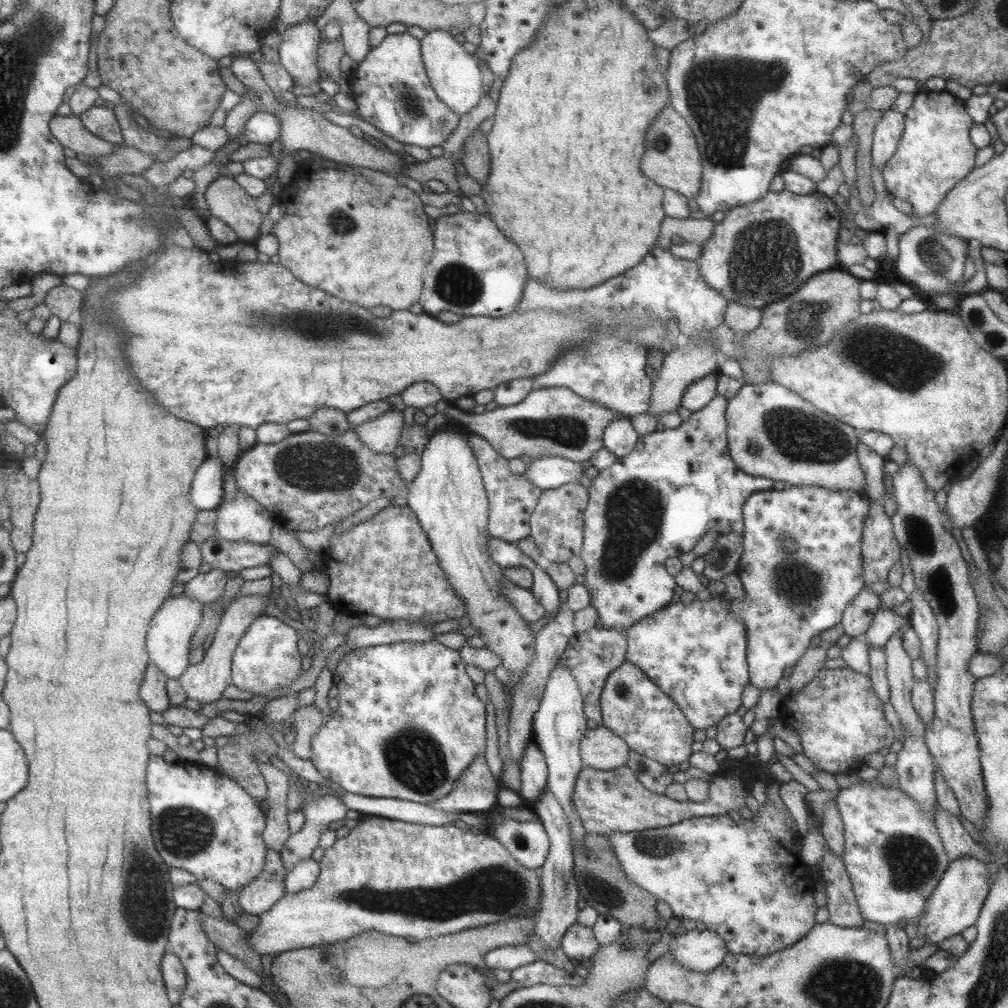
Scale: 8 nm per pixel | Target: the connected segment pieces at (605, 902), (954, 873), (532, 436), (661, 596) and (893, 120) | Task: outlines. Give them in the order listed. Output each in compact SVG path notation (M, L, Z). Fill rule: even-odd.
M585 833L583 852L572 846L572 873L576 880L577 890L581 900L592 906L598 914L606 914L618 920L623 926L639 926L646 929L657 927L659 930L666 925L667 920L661 920L656 913L658 901L650 892L637 886L624 872L618 863L613 850L609 848L609 840L605 835Z
M963 855L952 860L926 900L924 915L916 928L917 937L925 936L929 939L927 944L937 945L944 938L973 926L989 887L988 870L982 860L971 855Z
M563 387L531 389L517 404L492 406L481 414L461 410L452 403L448 404L443 413L450 422L460 423L467 432L482 436L505 459L519 458L521 454L531 459L562 456L576 463L590 460L593 453L602 447L602 434L610 420L631 418L592 400L585 400Z
M716 394L701 410L692 412L688 420L681 421L677 428L663 428L654 430L646 435L638 435L636 443L625 456L616 457L615 462L603 470L598 471L597 475L591 480L588 489L588 503L583 515L582 545L578 557L585 566L583 576L583 586L585 586L590 596L590 605L597 610L598 625L603 628L613 628L617 632L625 632L632 624L640 621L643 617L653 612L663 609L669 605L673 598L673 588L675 582L673 576L666 574L664 560L670 556L680 556L684 552L689 552L695 543L707 532L716 530L720 533L742 533L744 524L742 519L742 506L750 494L757 491L766 491L773 488L773 481L758 476L749 476L731 460L725 434L726 420L725 409L728 399Z
M888 109L874 127L870 150L870 167L882 171L887 160L893 156L904 130L903 114Z

